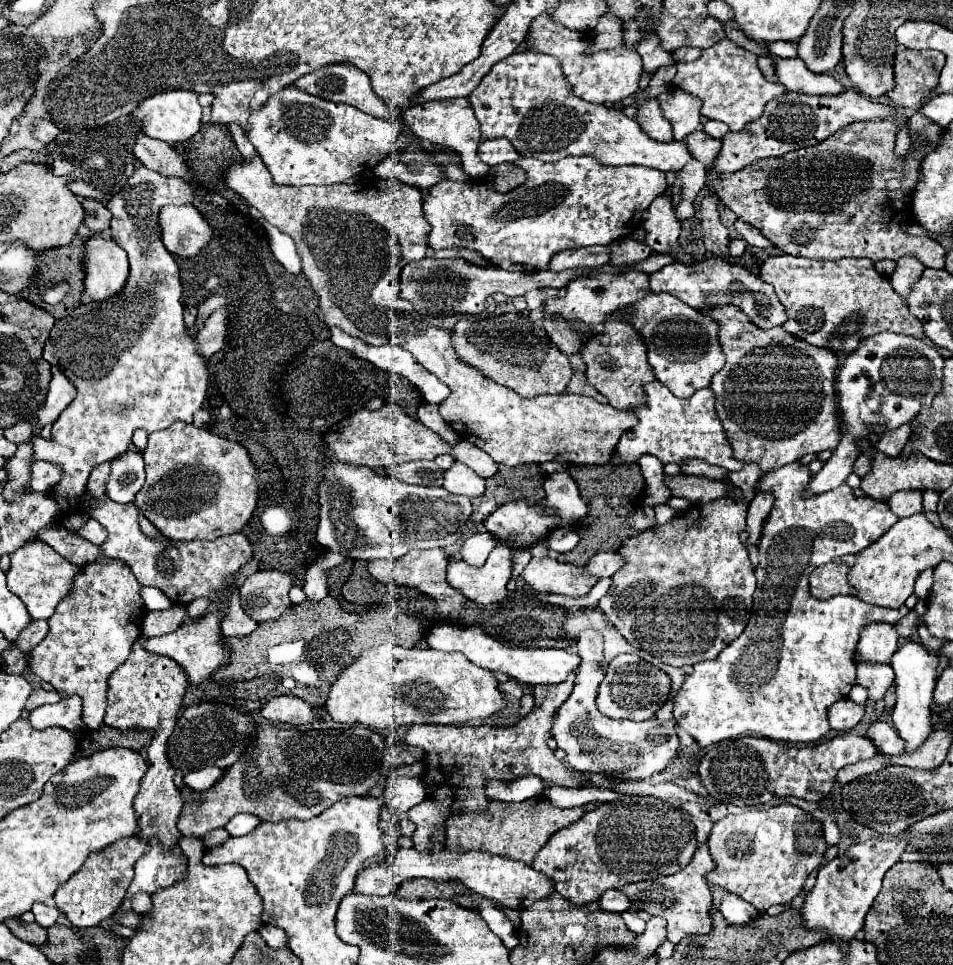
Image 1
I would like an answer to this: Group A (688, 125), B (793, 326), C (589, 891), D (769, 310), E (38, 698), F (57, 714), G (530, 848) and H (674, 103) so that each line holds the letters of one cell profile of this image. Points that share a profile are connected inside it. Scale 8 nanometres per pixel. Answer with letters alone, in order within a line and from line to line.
A H
B
C
D
E
F
G

